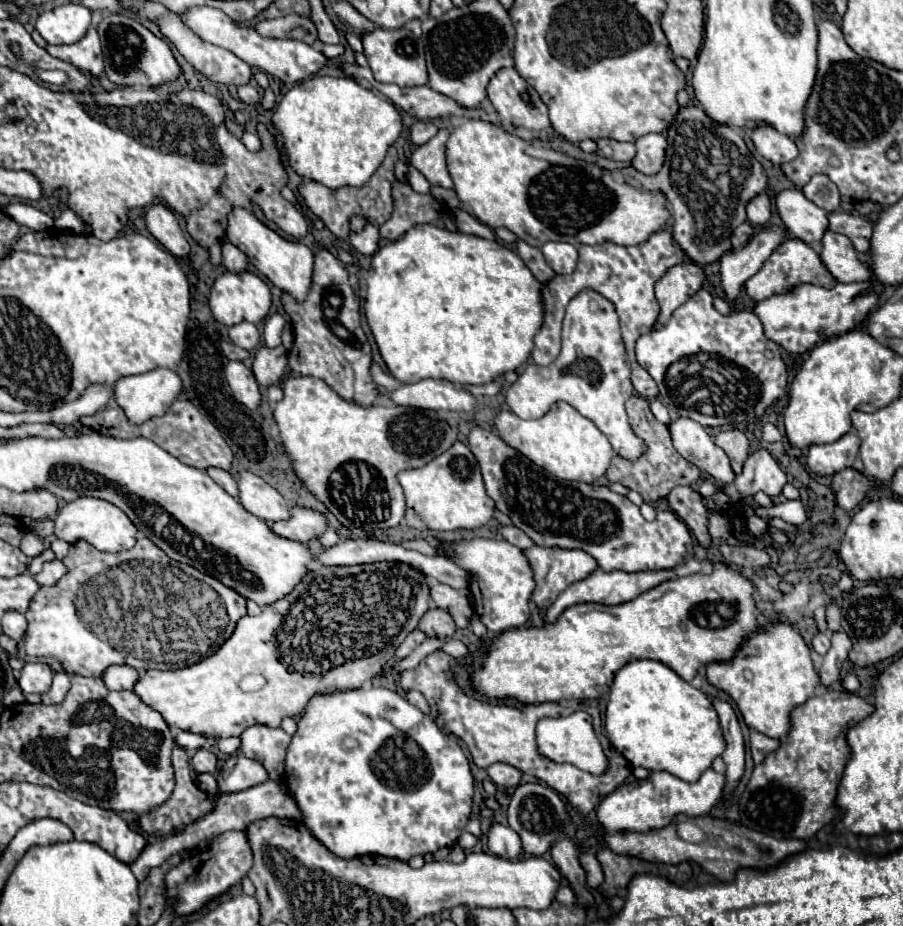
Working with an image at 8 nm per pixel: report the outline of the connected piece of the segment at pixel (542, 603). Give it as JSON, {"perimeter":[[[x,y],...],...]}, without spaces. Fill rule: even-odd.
{"perimeter":[[[533,545],[525,553],[537,581],[537,589],[531,599],[541,609],[553,605],[561,591],[565,591],[571,583],[589,577],[597,569],[597,561],[585,551],[563,551],[557,547],[545,549]]]}

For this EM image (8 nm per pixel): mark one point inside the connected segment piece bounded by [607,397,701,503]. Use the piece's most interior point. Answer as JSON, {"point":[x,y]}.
{"point":[659,469]}

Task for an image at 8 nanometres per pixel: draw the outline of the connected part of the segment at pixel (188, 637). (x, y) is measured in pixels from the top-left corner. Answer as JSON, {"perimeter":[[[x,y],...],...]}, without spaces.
{"perimeter":[[[139,535],[133,549],[105,553],[87,541],[73,543],[67,557],[67,575],[41,591],[31,601],[25,617],[29,627],[17,643],[19,659],[51,665],[59,661],[69,675],[103,677],[111,665],[129,665],[137,671],[183,669],[213,655],[235,631],[237,621],[247,613],[247,599],[219,579],[197,571],[191,565],[173,561],[151,539]]]}

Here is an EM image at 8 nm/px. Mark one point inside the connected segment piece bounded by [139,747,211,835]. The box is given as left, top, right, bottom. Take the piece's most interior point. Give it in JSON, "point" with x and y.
{"point":[188,801]}

